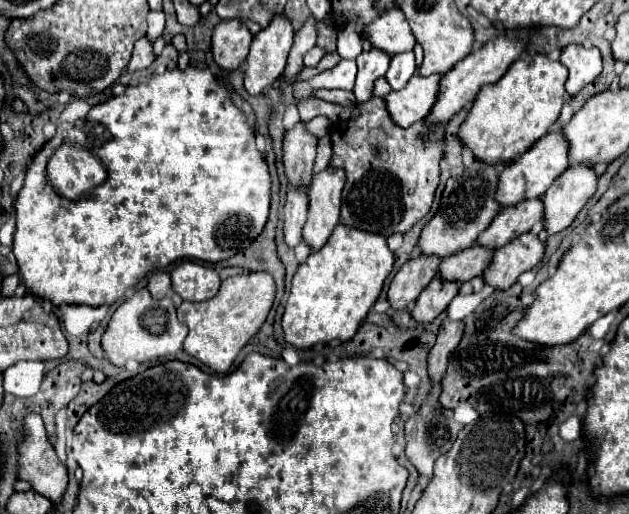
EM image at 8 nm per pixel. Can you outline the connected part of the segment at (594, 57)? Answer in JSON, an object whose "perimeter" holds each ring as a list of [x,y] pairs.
{"perimeter":[[[566,45],[560,61],[568,67],[570,77],[566,81],[568,95],[576,95],[582,87],[592,83],[602,73],[602,55],[596,47]]]}

